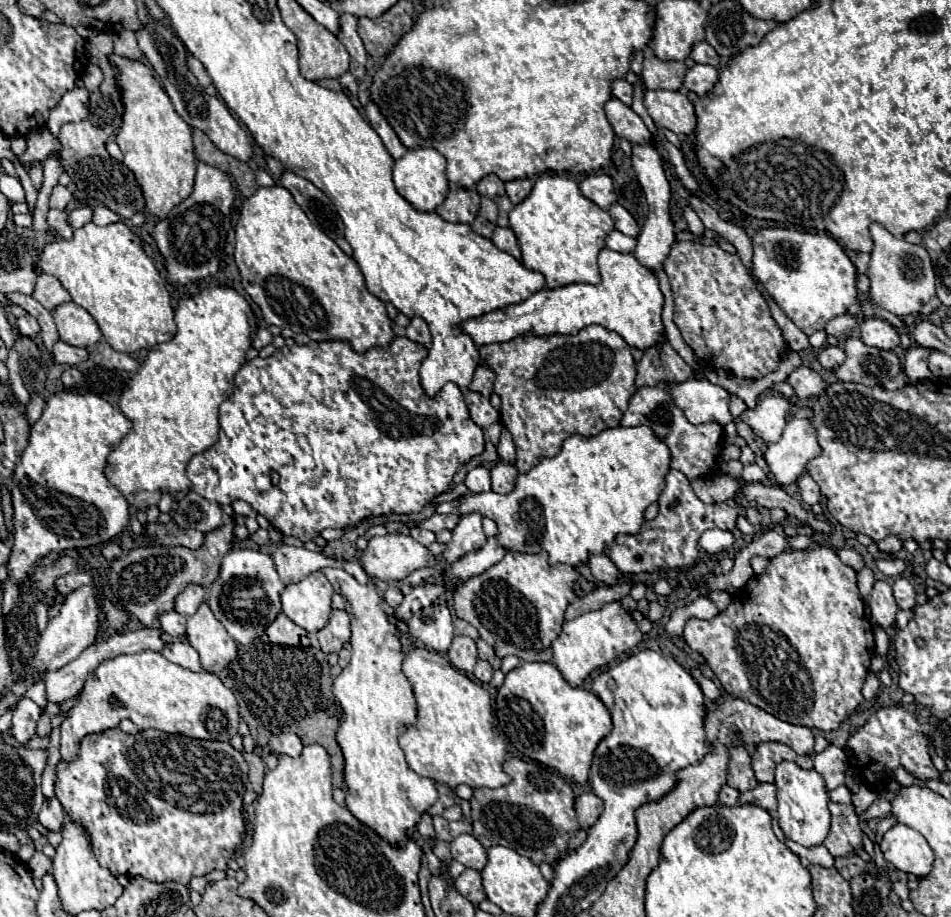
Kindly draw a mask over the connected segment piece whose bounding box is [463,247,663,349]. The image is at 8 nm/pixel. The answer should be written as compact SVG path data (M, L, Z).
M607 247L599 253L599 269L603 279L599 285L565 285L559 289L541 289L517 305L509 305L483 317L465 321L463 331L473 337L477 347L481 347L489 343L505 343L529 331L535 335L571 335L597 323L619 333L629 347L647 349L655 345L663 333L663 295L659 291L657 277L633 255L617 253Z

